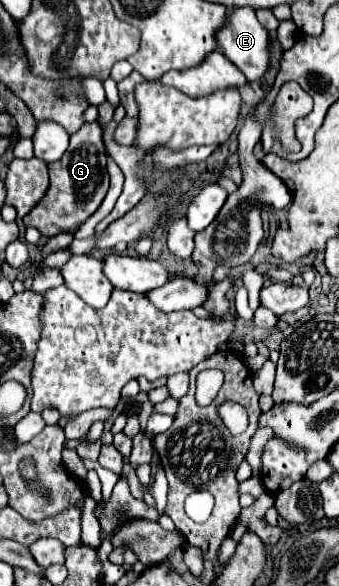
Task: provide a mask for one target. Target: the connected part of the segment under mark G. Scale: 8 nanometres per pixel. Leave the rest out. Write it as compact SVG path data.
M86 123L74 135L70 135L70 147L60 161L50 163L50 187L46 195L36 203L36 207L24 217L26 227L38 229L44 237L54 237L58 233L74 233L102 203L108 191L108 171L106 171L106 149L102 143L100 125Z

